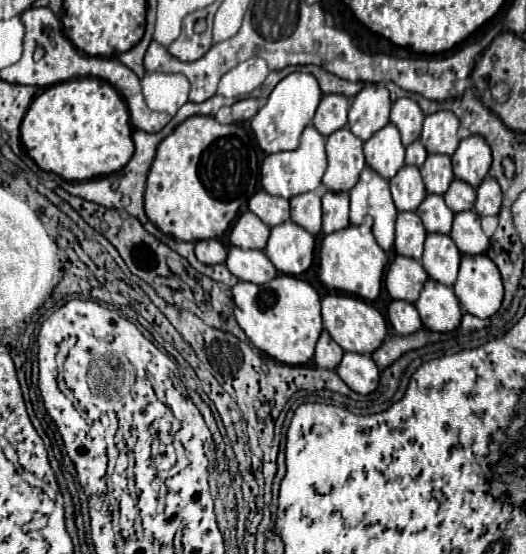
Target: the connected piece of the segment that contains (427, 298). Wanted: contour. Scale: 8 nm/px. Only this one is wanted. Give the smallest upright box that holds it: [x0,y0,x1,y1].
[415,279,461,331]

